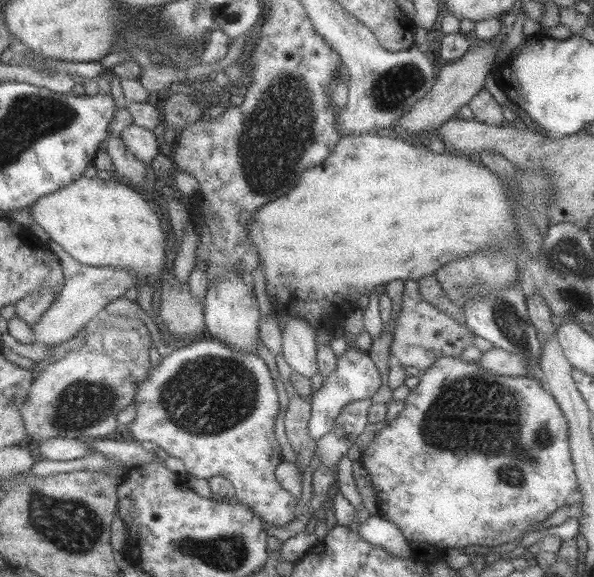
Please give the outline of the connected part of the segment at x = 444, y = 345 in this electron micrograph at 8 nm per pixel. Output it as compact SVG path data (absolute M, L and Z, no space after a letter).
M407 280L403 285L401 311L394 320L389 358L401 367L413 366L423 372L430 368L442 356L457 357L461 351L471 345L474 334L453 317L439 312L419 295L416 280Z

